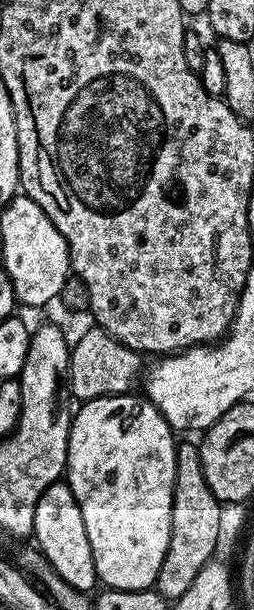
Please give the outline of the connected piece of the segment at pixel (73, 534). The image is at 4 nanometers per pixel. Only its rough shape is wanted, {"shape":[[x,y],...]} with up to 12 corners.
{"shape":[[68,482],[35,505],[32,538],[67,585],[99,580]]}

